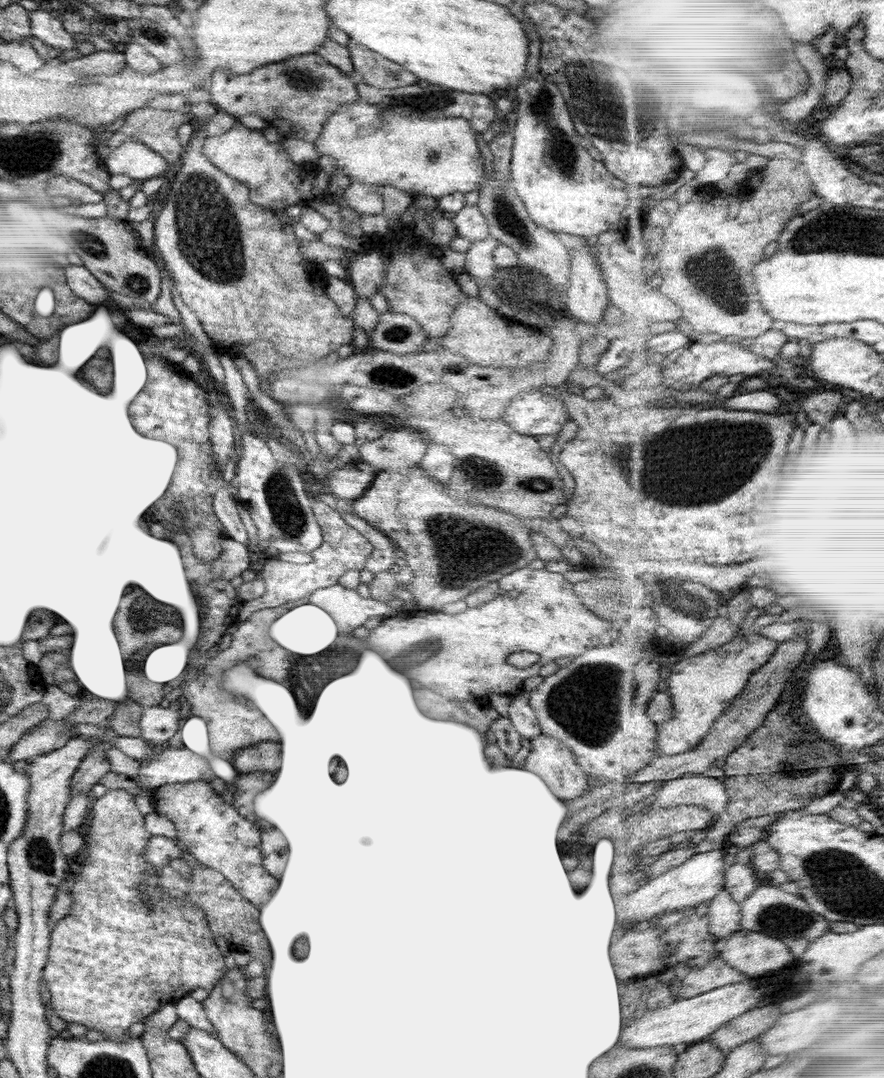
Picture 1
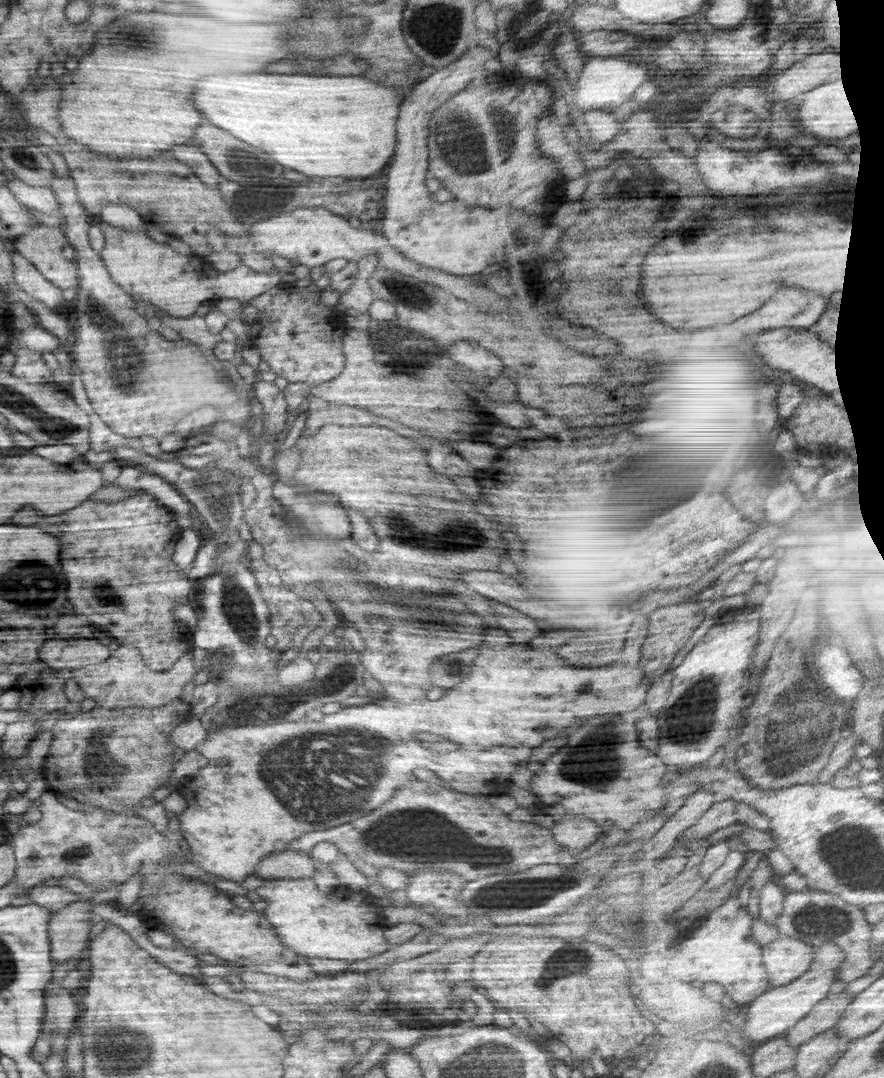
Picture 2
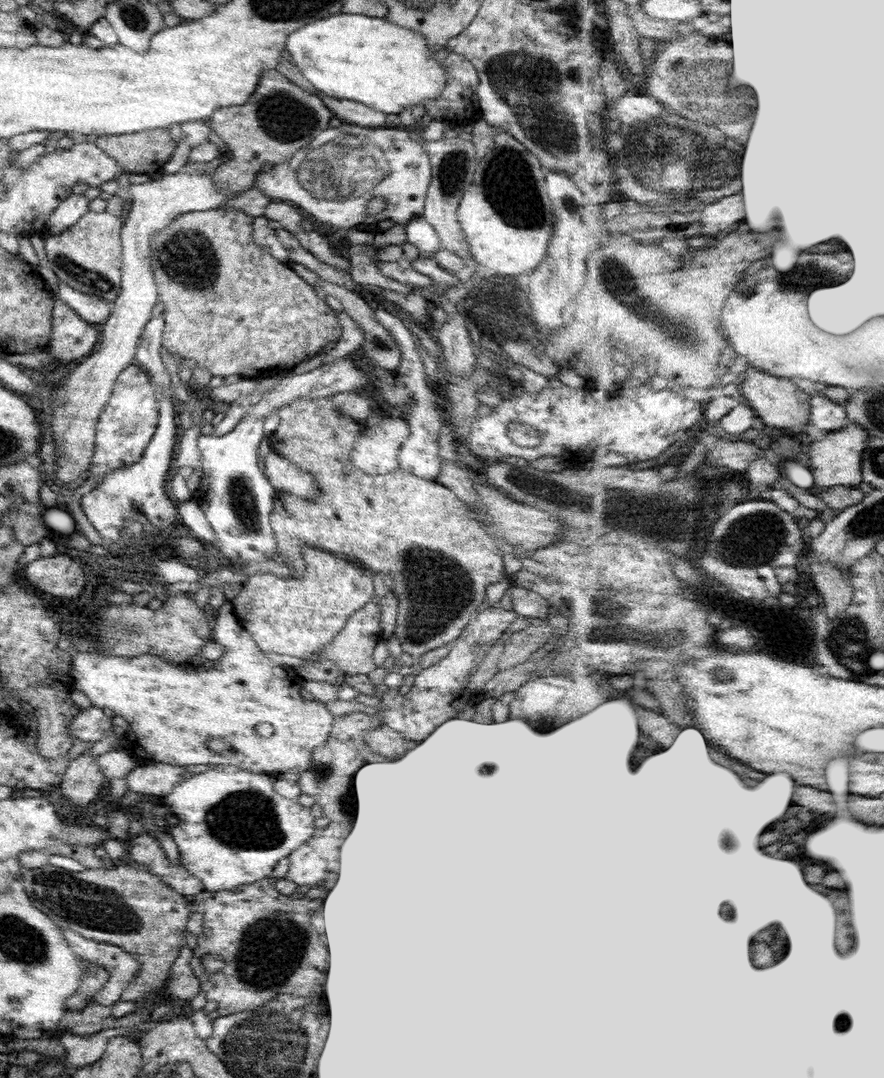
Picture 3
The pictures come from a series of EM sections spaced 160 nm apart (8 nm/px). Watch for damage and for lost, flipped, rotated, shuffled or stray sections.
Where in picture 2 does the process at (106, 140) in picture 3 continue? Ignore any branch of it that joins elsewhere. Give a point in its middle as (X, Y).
(43, 248)

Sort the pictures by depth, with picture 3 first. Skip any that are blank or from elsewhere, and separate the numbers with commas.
3, 1, 2

